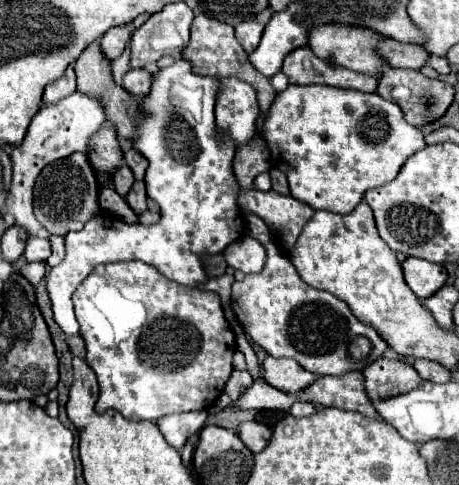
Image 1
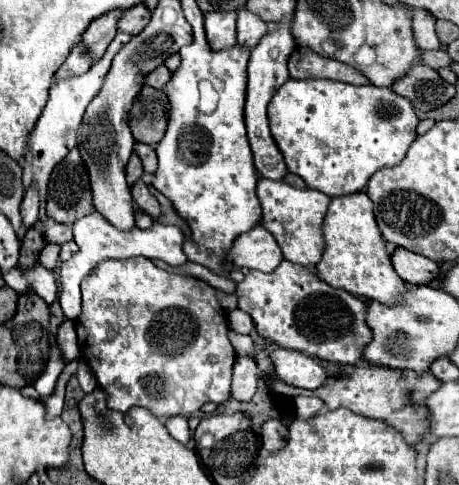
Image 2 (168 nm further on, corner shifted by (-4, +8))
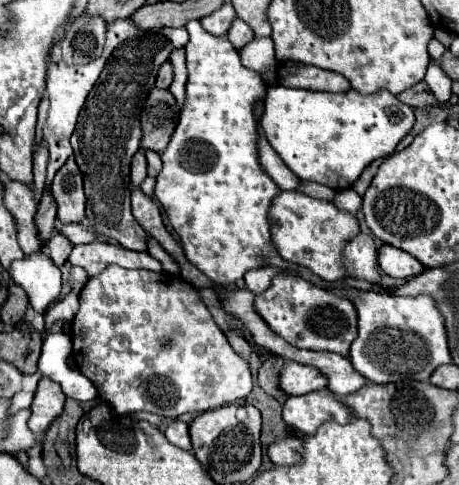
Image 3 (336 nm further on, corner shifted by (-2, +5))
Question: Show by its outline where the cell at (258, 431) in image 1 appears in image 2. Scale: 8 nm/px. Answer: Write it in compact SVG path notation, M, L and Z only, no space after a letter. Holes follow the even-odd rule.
M267 420L263 424L261 430L261 438L263 438L263 446L269 452L277 452L279 448L283 448L283 444L287 442L287 426L279 420Z

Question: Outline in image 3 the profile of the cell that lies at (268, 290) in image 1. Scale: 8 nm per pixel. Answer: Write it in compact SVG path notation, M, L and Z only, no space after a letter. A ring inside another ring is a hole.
M275 275L271 287L257 295L255 309L263 319L267 319L269 327L277 335L299 349L333 351L347 357L349 347L357 337L355 305L333 291L301 279L299 275Z

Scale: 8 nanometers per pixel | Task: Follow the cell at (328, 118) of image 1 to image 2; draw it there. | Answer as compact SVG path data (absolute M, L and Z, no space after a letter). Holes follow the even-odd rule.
M289 78L269 102L271 134L285 158L287 170L301 176L307 188L319 190L329 198L361 192L377 170L399 164L417 138L417 122L419 118L409 100L395 94L391 88L377 88L373 84L353 86L335 80Z

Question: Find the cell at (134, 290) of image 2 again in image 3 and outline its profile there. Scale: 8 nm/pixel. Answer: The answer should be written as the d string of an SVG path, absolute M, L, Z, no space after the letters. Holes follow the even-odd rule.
M111 265L85 283L79 303L81 307L71 323L73 359L77 369L97 387L99 399L109 403L115 413L149 411L163 417L179 417L183 413L201 415L203 411L245 399L251 393L249 363L233 351L199 293L179 275L145 269L129 271Z

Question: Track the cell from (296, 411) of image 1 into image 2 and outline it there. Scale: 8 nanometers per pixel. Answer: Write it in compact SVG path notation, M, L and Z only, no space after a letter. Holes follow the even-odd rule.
M299 396L295 398L295 412L299 418L313 418L315 414L319 414L323 410L323 400L321 398L307 398L307 396Z

